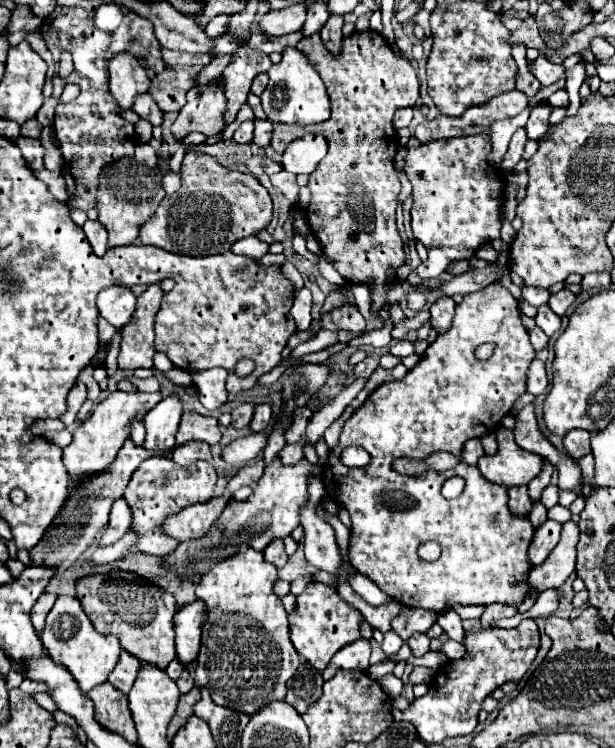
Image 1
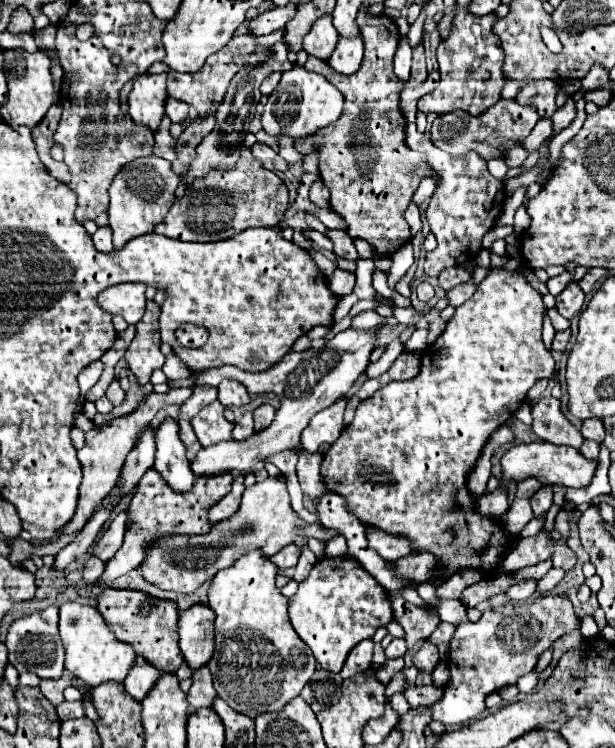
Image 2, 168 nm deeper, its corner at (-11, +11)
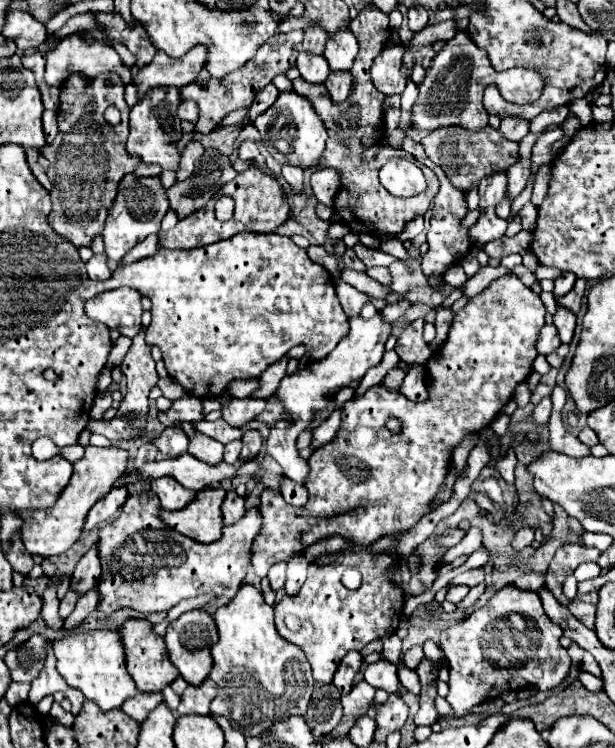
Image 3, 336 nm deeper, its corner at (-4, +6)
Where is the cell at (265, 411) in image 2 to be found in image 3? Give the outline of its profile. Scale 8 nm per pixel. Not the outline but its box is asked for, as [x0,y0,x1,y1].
[240,431,262,461]

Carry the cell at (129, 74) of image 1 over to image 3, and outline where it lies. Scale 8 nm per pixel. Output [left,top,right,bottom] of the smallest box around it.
[126,89,182,171]

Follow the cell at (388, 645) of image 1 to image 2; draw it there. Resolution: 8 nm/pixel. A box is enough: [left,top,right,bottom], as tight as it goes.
[385,638,407,658]

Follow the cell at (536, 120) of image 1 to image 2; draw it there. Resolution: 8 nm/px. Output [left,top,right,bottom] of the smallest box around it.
[523,118,553,150]

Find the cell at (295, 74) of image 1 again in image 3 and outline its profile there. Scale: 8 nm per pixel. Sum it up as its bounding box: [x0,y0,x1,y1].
[254,93,326,169]

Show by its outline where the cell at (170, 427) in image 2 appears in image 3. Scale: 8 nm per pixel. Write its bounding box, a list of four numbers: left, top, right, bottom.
[152,477,196,511]

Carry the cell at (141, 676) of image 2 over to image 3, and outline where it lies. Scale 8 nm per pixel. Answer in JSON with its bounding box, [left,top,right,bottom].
[122,693,162,723]

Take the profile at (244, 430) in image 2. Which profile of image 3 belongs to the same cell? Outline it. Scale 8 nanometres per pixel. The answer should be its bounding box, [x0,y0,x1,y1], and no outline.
[224,441,242,463]

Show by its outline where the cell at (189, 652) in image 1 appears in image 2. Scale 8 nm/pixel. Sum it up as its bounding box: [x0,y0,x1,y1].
[179,604,215,670]

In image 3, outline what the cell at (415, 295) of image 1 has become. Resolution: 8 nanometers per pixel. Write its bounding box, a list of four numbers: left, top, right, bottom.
[380,301,412,323]

